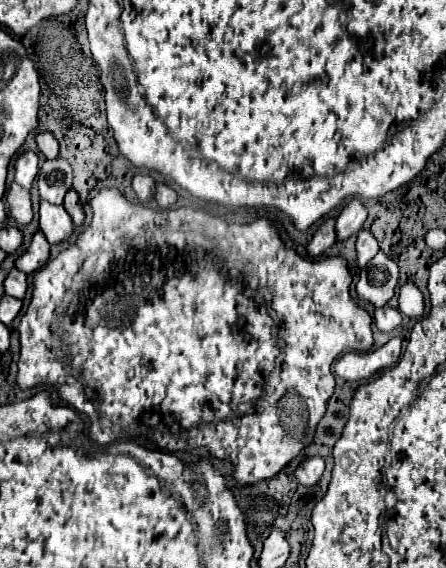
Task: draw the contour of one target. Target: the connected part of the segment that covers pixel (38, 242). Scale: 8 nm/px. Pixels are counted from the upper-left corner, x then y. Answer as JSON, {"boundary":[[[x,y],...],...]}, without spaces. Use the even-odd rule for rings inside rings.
{"boundary":[[[36,232],[36,234],[32,236],[30,246],[24,250],[24,254],[18,256],[16,268],[22,270],[24,274],[32,274],[32,272],[36,272],[40,266],[46,264],[48,256],[50,256],[50,244],[48,244],[48,240],[44,238],[42,232]]]}

